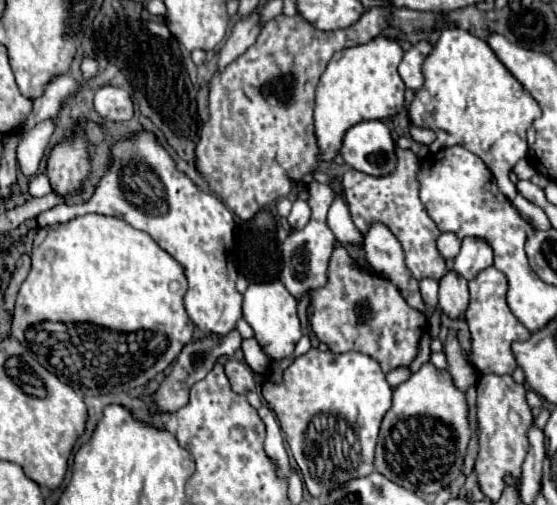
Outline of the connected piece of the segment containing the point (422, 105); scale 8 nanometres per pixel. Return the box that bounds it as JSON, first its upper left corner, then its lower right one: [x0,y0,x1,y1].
[409,29,541,201]

